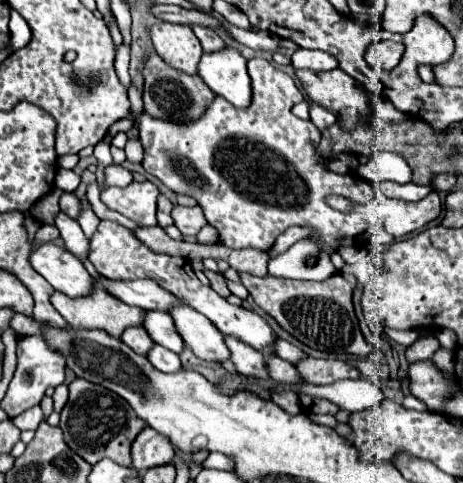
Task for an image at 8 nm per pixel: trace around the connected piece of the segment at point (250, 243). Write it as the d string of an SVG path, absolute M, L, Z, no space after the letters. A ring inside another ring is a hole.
M251 59L247 63L247 71L251 75L253 95L251 95L251 105L245 109L237 109L227 99L215 97L213 103L205 109L205 113L197 121L173 123L165 119L155 119L149 113L141 113L135 119L135 125L139 129L139 141L145 151L145 159L141 161L143 169L155 175L173 193L177 195L183 193L193 197L203 209L207 223L219 231L221 245L233 249L255 247L267 251L273 247L275 239L287 227L307 225L317 231L315 241L321 243L325 251L335 253L343 245L345 237L355 237L357 233L363 233L367 227L370 229L369 219L376 223L371 228L378 228L380 222L383 224L383 229L393 237L405 237L411 233L409 227L415 227L417 231L439 217L441 199L435 191L431 191L423 201L411 205L405 201L381 197L371 181L356 177L354 173L337 175L327 171L325 163L328 159L319 157L315 151L315 145L321 139L319 129L311 121L299 119L291 113L291 107L303 101L303 93L297 89L295 81L281 69L273 67L267 59ZM329 195L339 195L349 199L351 209L347 213L333 209L325 201Z

